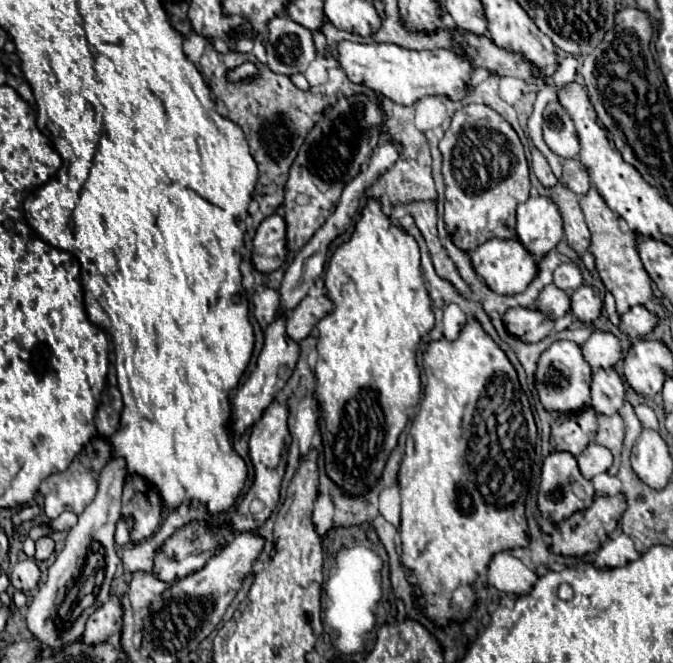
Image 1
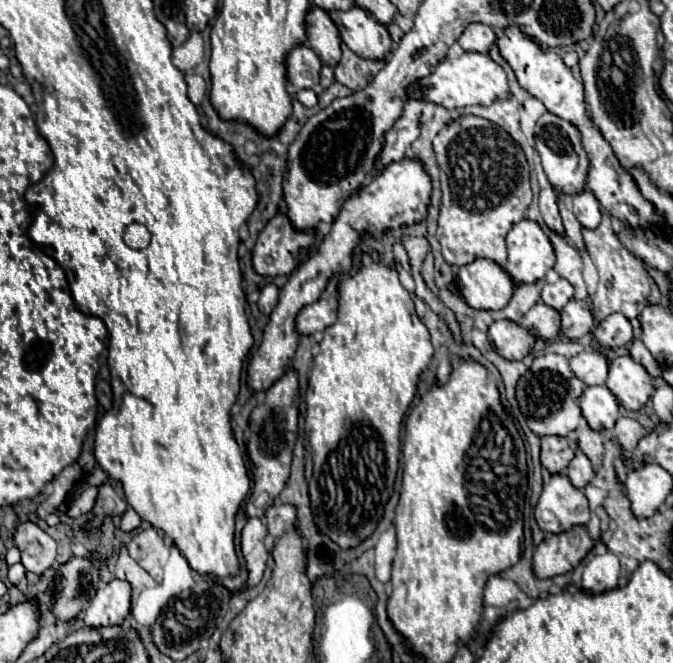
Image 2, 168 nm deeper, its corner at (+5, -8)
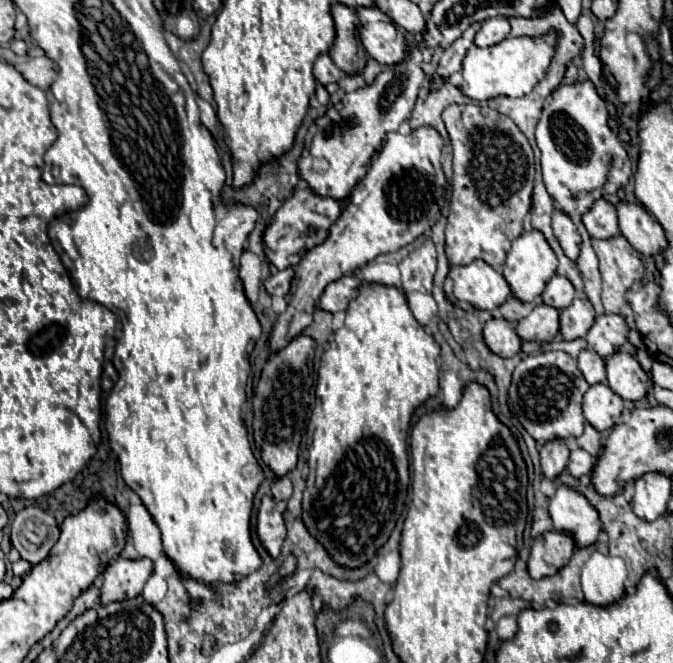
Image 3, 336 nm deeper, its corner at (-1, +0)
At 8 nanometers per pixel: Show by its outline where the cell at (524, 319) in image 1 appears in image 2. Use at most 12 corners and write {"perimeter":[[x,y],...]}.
{"perimeter":[[508,319],[494,321],[490,343],[508,361],[530,355],[536,341]]}

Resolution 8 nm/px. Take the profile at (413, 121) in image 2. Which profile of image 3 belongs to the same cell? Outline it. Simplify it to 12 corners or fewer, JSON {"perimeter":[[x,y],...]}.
{"perimeter":[[480,23],[462,33],[442,51],[428,91],[440,89],[452,73],[460,71]]}

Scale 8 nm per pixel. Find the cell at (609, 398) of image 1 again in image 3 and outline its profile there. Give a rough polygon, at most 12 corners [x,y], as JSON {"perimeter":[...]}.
{"perimeter":[[608,385],[586,391],[582,407],[594,429],[614,427],[624,401]]}

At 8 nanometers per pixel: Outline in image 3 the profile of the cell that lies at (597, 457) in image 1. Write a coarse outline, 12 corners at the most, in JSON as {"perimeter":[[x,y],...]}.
{"perimeter":[[584,449],[570,453],[568,471],[574,477],[590,473],[594,457]]}

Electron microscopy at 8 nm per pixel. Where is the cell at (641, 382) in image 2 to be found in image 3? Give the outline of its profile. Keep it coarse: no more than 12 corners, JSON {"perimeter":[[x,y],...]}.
{"perimeter":[[626,351],[606,361],[608,385],[628,401],[652,387],[642,365]]}

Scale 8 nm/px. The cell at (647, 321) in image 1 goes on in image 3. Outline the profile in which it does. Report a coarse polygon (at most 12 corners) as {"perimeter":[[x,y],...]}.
{"perimeter":[[604,313],[590,327],[586,341],[608,357],[626,343],[624,317]]}

